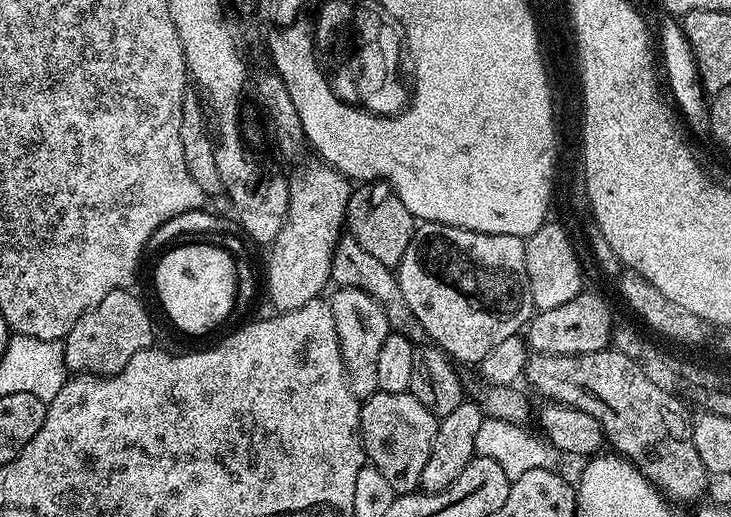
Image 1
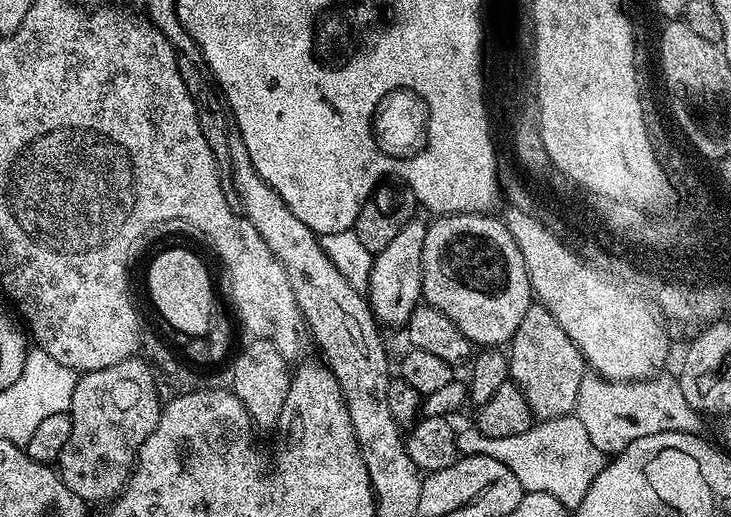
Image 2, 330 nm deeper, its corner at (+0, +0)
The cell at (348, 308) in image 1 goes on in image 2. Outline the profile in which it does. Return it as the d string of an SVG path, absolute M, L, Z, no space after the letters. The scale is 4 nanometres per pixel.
M419 218L409 220L406 226L402 226L402 230L398 230L398 234L390 241L390 246L386 246L386 250L375 253L372 261L371 276L368 279L368 287L366 294L369 303L372 305L372 314L376 317L381 325L389 324L392 330L400 330L407 325L410 314L416 309L417 304L422 300L422 289L424 280L420 277L422 274L422 250L426 242L426 230L428 224L420 221Z

